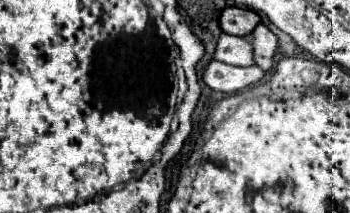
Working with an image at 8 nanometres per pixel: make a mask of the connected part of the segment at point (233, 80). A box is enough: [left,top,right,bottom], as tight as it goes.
[202,61,266,93]

